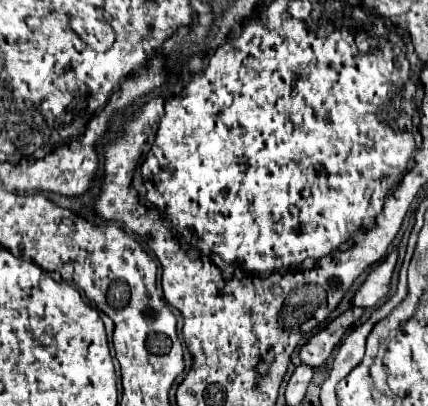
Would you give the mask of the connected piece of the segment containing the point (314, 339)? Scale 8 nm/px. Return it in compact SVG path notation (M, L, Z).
M338 317L332 319L326 327L322 327L318 333L314 333L306 345L302 345L300 349L300 359L302 363L310 365L310 367L320 367L328 361L328 357L332 355L334 347L340 343L342 335L346 329L338 327Z

